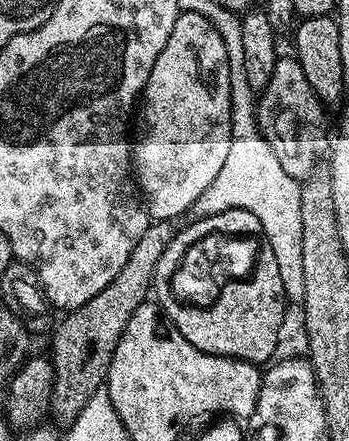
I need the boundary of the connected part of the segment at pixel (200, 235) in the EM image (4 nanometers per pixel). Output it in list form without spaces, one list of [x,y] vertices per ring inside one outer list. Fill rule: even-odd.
[[[229,209],[189,223],[191,225],[187,229],[179,228],[174,238],[166,242],[165,251],[154,264],[152,293],[155,298],[158,296],[156,301],[161,312],[174,329],[180,331],[180,335],[184,335],[184,339],[188,339],[188,343],[200,351],[217,357],[234,357],[238,361],[269,362],[278,349],[278,336],[282,333],[288,298],[280,279],[280,263],[276,263],[276,255],[266,242],[260,219],[256,219],[252,211]],[[208,243],[249,247],[254,262],[244,266],[239,273],[232,274],[222,285],[221,279],[214,277],[213,267],[202,262],[206,257],[202,245]],[[194,260],[198,262],[189,265],[189,261]],[[174,289],[190,291],[184,292],[182,298]],[[213,289],[218,289],[218,294],[211,301],[203,305],[190,302],[204,300],[206,293]]]

